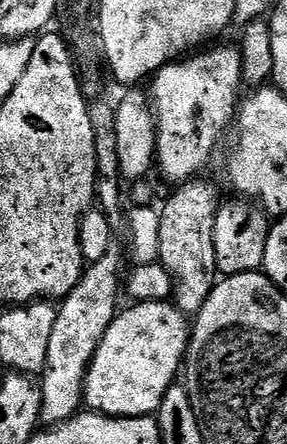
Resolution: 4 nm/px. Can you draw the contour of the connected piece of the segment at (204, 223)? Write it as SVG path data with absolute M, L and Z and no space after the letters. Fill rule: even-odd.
M194 179L176 186L177 189L165 201L165 206L160 206L159 212L159 257L161 265L171 275L173 280L173 294L171 296L172 304L176 306L178 312L182 315L196 315L203 307L203 303L207 303L207 295L211 295L214 285L219 280L217 272L217 256L215 255L215 219L217 218L217 210L219 208L219 200L217 201L217 189L209 181L201 181L202 179Z

